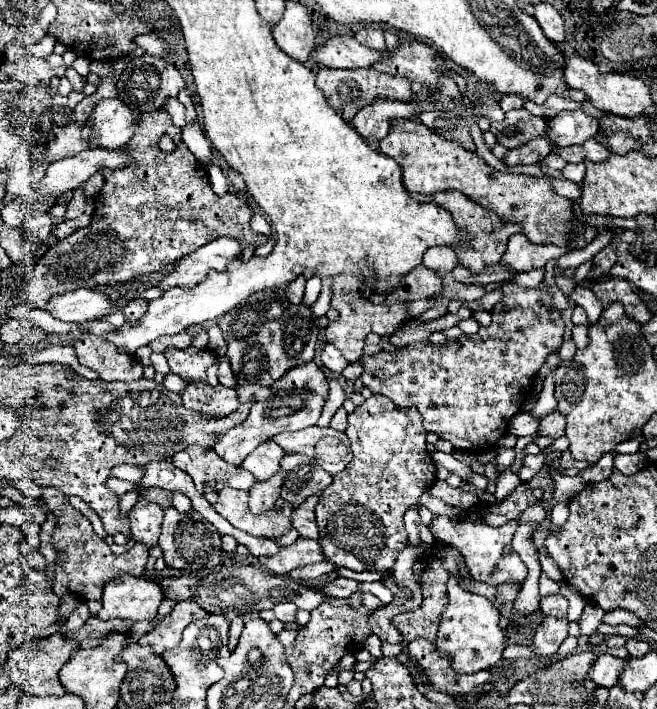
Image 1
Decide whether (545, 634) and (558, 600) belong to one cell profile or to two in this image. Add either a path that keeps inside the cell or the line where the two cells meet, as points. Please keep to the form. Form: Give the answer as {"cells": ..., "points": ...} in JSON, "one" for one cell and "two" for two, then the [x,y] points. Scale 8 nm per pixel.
{"cells":"two","points":[[542,617],[555,616],[556,618],[566,619]]}

